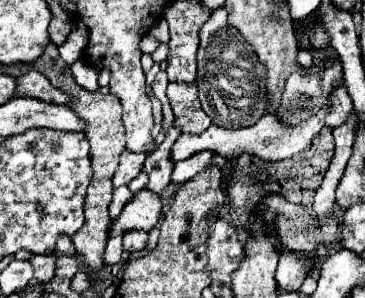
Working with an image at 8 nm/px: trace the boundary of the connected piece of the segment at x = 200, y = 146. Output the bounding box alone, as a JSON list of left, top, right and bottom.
[170,61,342,161]

